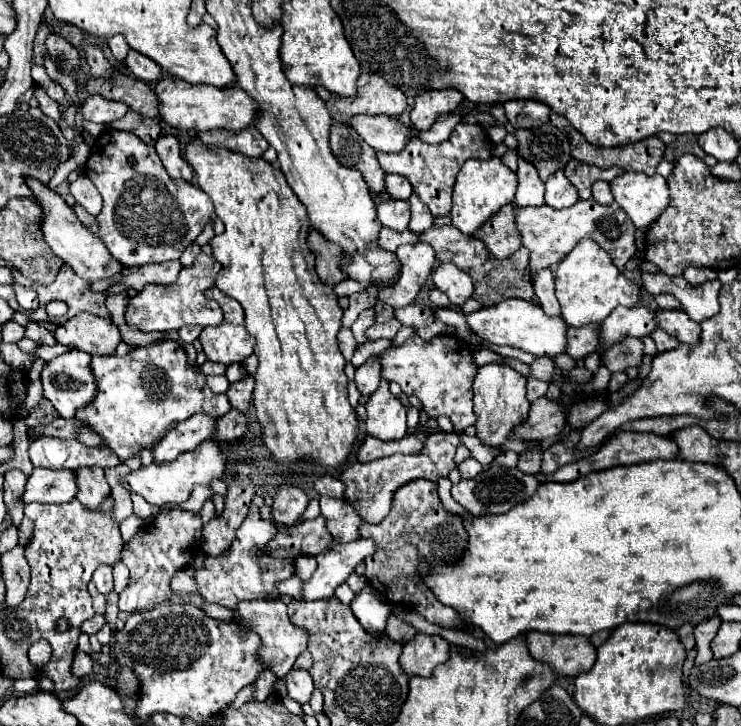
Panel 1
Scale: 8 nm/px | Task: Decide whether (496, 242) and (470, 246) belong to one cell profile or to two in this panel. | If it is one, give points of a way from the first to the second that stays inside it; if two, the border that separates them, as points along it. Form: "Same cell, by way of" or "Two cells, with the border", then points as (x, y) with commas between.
Two cells, with the border (474, 236), (486, 244), (491, 256), (498, 259), (509, 257), (523, 246)

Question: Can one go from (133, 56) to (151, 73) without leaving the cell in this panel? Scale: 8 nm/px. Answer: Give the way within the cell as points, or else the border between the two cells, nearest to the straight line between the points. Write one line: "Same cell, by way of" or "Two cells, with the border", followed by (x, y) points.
Same cell, by way of (135, 66), (145, 74)

